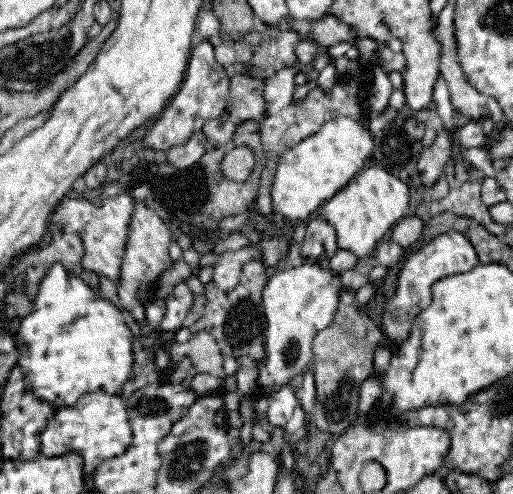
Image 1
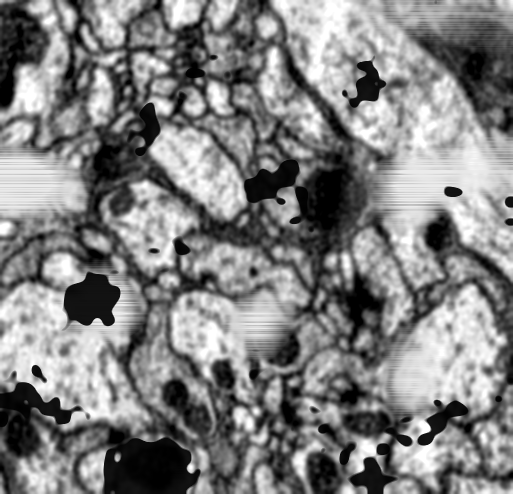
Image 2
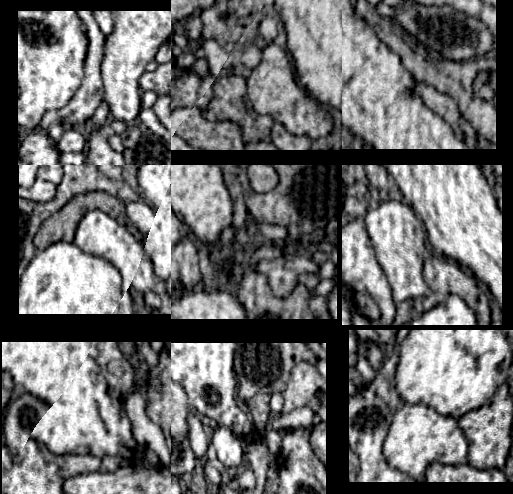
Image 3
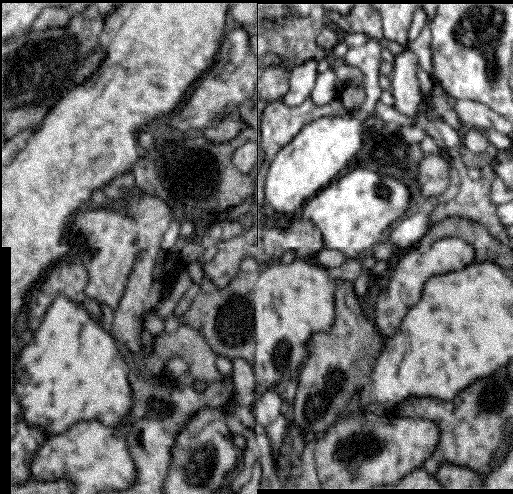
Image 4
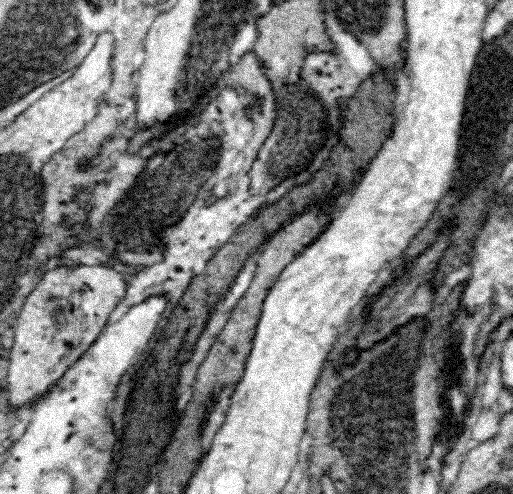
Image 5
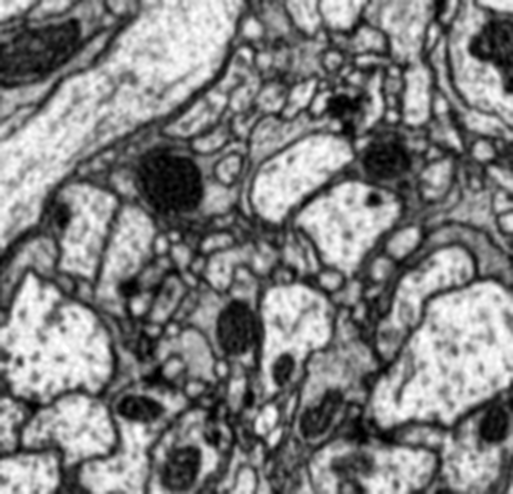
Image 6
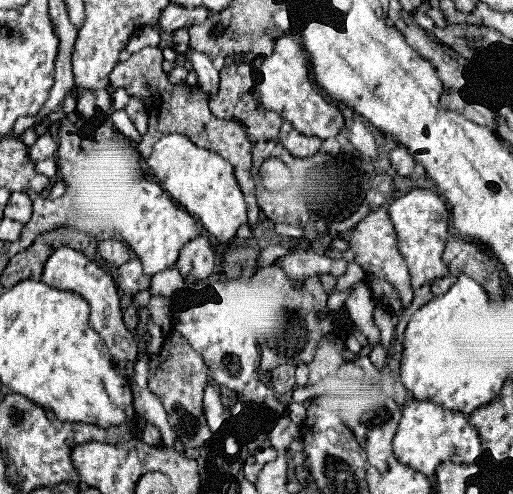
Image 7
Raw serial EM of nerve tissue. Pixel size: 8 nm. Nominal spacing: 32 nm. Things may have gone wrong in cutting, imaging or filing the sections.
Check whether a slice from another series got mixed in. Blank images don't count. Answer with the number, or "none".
5

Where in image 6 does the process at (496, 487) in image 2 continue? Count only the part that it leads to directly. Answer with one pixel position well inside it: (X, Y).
(5, 485)

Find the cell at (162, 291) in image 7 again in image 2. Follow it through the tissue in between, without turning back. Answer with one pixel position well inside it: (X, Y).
(172, 282)

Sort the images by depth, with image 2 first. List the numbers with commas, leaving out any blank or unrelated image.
2, 4, 6, 1, 3, 7

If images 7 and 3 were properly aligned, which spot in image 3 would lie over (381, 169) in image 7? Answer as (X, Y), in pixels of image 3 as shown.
(357, 177)

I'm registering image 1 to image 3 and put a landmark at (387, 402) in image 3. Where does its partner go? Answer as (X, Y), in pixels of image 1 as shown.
(133, 390)

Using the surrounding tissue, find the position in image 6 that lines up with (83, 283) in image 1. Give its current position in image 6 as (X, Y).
(56, 287)

